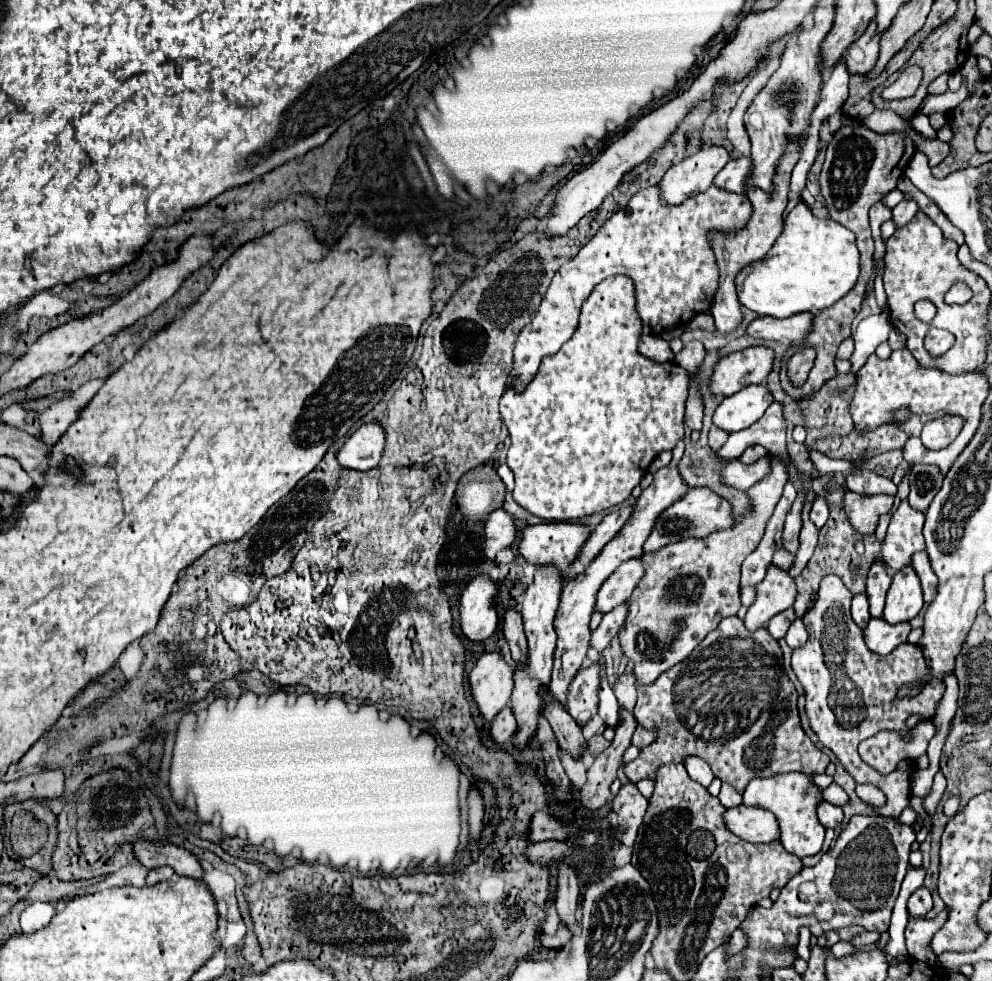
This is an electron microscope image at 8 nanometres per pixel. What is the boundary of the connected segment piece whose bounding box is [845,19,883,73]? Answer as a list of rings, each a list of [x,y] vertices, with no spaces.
[[[871,19],[867,31],[845,51],[849,73],[869,73],[871,67],[875,67],[881,37],[883,35],[875,35],[875,19]]]

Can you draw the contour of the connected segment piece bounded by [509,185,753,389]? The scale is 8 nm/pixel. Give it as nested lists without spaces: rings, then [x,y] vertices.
[[[653,185],[653,187],[647,187],[639,193],[635,193],[631,197],[631,201],[627,203],[627,207],[617,211],[593,235],[593,239],[585,247],[581,247],[581,251],[555,273],[555,277],[541,301],[539,313],[527,327],[523,327],[523,331],[517,337],[515,363],[513,363],[513,371],[509,373],[509,383],[515,383],[517,389],[521,389],[525,383],[529,383],[533,379],[541,359],[545,355],[557,353],[561,349],[561,345],[577,329],[577,319],[579,319],[583,301],[589,297],[593,287],[597,283],[601,283],[605,277],[623,273],[633,279],[635,291],[637,291],[637,311],[639,311],[639,317],[643,319],[645,335],[661,337],[663,333],[683,327],[695,315],[707,311],[713,303],[715,291],[719,289],[719,269],[717,269],[717,259],[715,259],[715,253],[711,247],[709,233],[719,231],[723,235],[731,235],[735,231],[741,231],[747,225],[747,219],[751,219],[751,211],[753,211],[751,201],[745,195],[719,191],[719,187],[715,187],[715,185],[711,185],[703,193],[697,193],[689,199],[685,199],[685,203],[679,203],[679,205],[663,203],[663,197],[659,195],[659,185]]]

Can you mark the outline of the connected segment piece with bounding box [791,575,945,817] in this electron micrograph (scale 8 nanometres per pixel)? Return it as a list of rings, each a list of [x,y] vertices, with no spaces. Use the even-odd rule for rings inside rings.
[[[827,575],[821,581],[815,605],[803,615],[809,639],[803,647],[793,651],[791,667],[805,689],[807,717],[819,741],[837,755],[857,783],[871,783],[885,793],[887,805],[879,809],[879,815],[899,817],[909,803],[909,767],[899,765],[895,773],[881,775],[859,757],[857,745],[881,729],[893,729],[907,735],[903,723],[911,715],[921,715],[925,719],[933,717],[945,693],[945,683],[921,683],[919,695],[899,699],[899,685],[923,681],[923,675],[927,675],[927,659],[923,659],[921,647],[911,643],[895,647],[889,655],[873,655],[865,645],[863,629],[851,619],[851,599],[851,591],[839,577]]]

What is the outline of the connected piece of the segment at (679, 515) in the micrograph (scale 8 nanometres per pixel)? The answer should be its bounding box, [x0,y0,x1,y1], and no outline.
[643,487,735,551]

